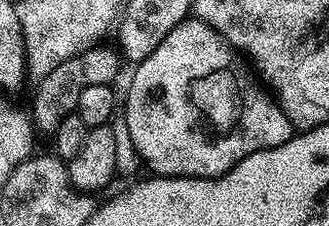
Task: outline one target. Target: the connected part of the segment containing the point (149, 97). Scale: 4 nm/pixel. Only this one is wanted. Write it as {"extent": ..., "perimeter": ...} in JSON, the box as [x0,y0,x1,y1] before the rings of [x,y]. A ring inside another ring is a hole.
{"extent":[123,19,295,177],"perimeter":[[[196,19],[180,21],[171,31],[171,35],[167,35],[167,39],[163,39],[163,43],[159,43],[159,47],[155,47],[155,51],[151,51],[151,55],[147,55],[147,59],[140,61],[134,69],[137,70],[134,71],[133,78],[129,81],[129,94],[123,97],[123,113],[125,109],[123,120],[130,131],[135,151],[141,157],[144,168],[150,169],[148,171],[150,174],[159,177],[221,177],[232,165],[238,165],[247,155],[251,155],[255,151],[279,147],[295,135],[293,122],[281,110],[276,100],[266,92],[262,82],[251,72],[250,66],[238,56],[233,46],[220,37],[207,23]]]}

